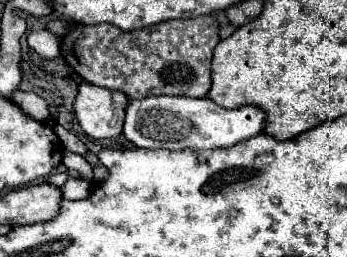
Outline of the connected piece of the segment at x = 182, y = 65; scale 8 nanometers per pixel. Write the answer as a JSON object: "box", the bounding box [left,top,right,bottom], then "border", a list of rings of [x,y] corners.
{"box":[61,16,219,98],"border":[[[197,16],[189,20],[167,20],[133,32],[121,32],[109,24],[77,24],[61,38],[61,56],[79,74],[81,80],[101,88],[123,92],[127,98],[147,96],[193,96],[205,98],[211,88],[211,54],[219,42],[219,22],[213,16]]]}

